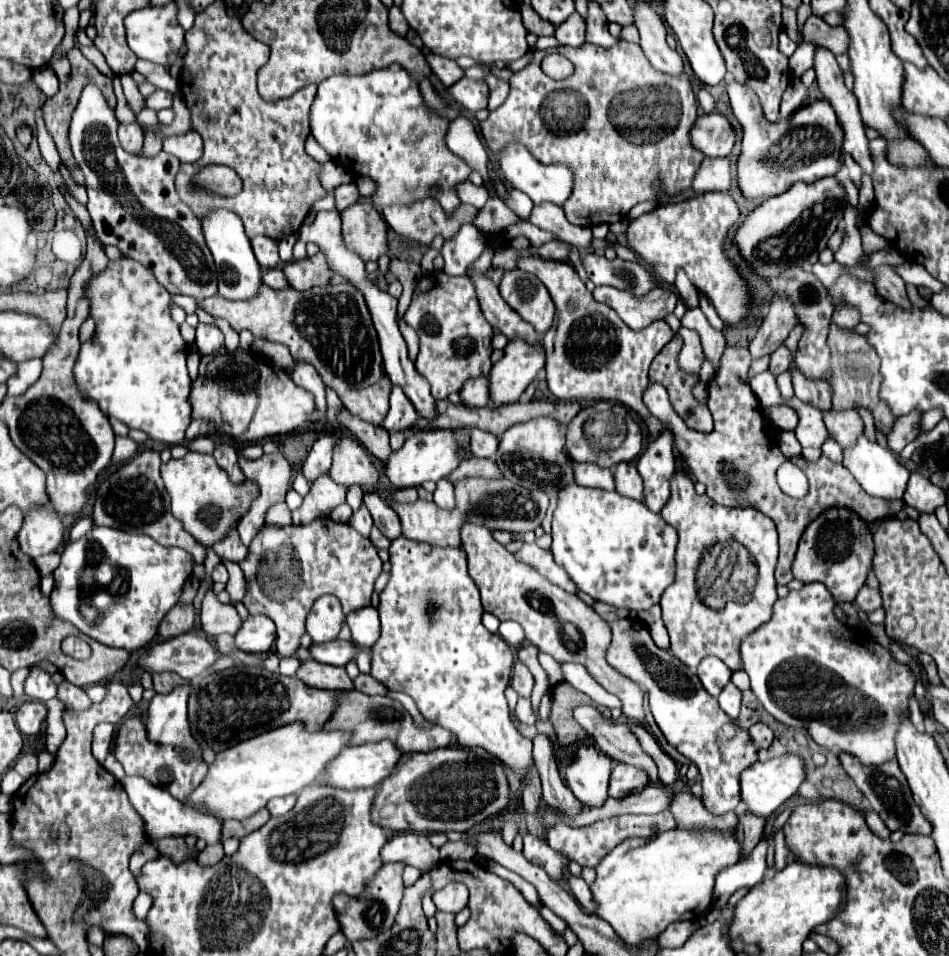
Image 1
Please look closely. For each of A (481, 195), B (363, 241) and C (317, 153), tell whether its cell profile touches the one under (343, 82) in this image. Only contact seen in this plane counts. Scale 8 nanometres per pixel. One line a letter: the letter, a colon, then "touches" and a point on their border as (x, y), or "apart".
A: touches (456, 193)
B: touches (374, 191)
C: touches (321, 145)

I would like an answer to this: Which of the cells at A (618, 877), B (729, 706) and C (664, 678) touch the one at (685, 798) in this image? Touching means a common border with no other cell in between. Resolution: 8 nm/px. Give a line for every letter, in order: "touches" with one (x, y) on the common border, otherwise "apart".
A: touches (708, 826)
B: apart
C: touches (713, 812)

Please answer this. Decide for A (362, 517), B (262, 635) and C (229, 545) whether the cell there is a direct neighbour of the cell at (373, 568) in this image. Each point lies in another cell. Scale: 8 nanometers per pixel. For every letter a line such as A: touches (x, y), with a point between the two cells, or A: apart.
A: touches (357, 530)
B: touches (273, 623)
C: touches (246, 557)

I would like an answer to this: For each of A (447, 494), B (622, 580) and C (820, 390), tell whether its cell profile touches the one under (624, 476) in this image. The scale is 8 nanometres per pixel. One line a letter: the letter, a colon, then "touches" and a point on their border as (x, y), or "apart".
A: apart
B: touches (629, 497)
C: apart

